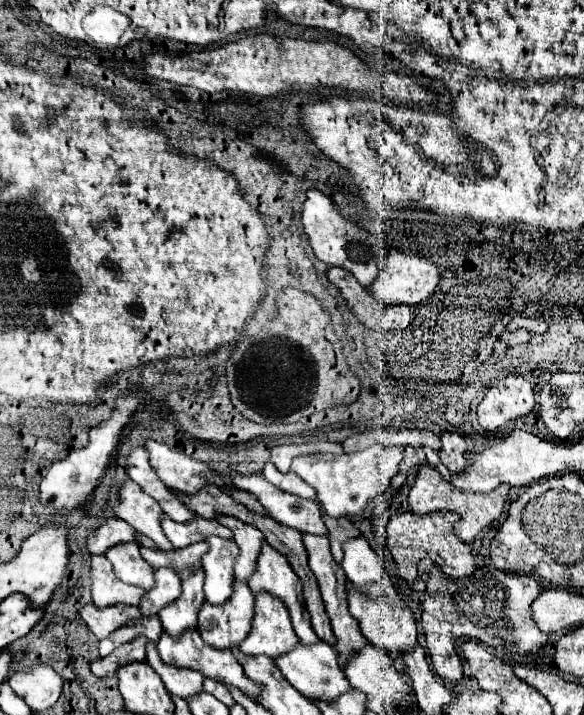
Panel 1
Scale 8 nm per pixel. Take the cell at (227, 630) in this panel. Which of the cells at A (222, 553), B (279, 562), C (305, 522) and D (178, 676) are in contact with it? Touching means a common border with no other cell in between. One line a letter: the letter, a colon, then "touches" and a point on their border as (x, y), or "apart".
A: touches (224, 601)
B: touches (249, 588)
C: apart
D: apart

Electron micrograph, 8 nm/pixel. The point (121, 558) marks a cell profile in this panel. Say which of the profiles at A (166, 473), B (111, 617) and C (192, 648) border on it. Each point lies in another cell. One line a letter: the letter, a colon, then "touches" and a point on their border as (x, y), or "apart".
A: apart
B: apart
C: apart

